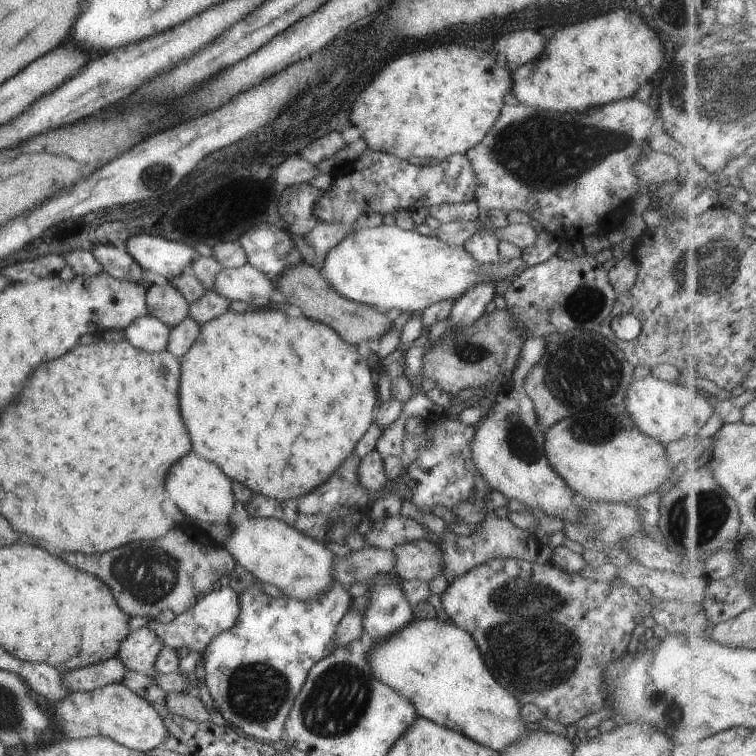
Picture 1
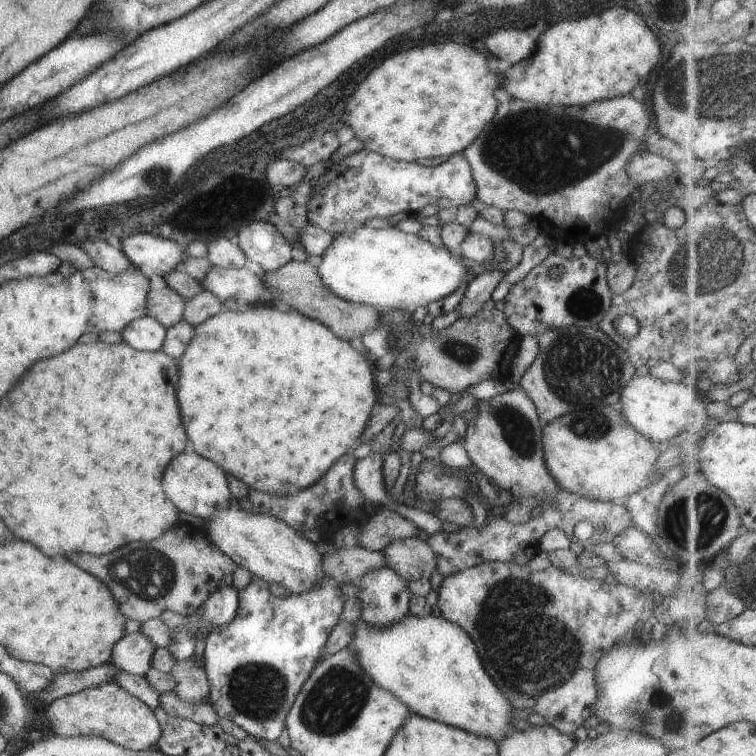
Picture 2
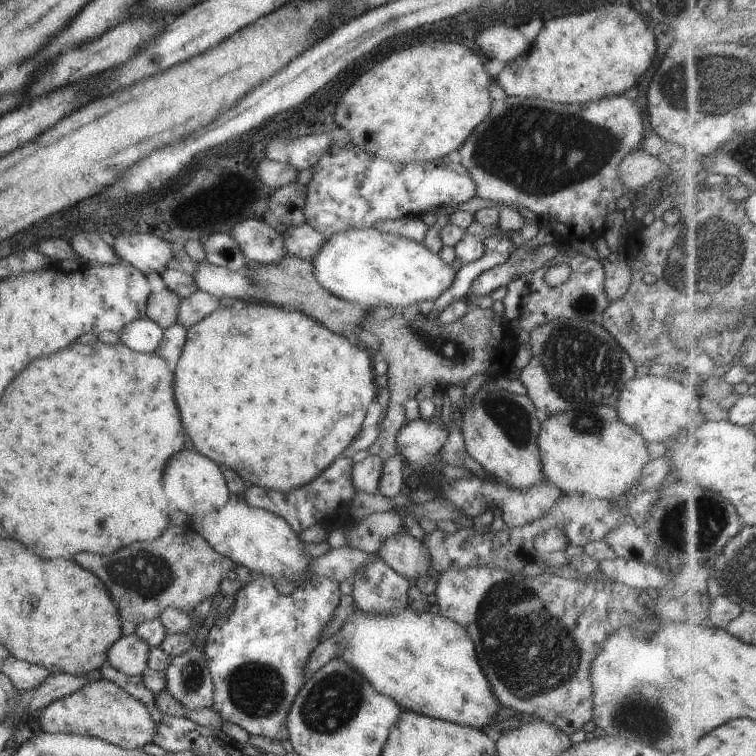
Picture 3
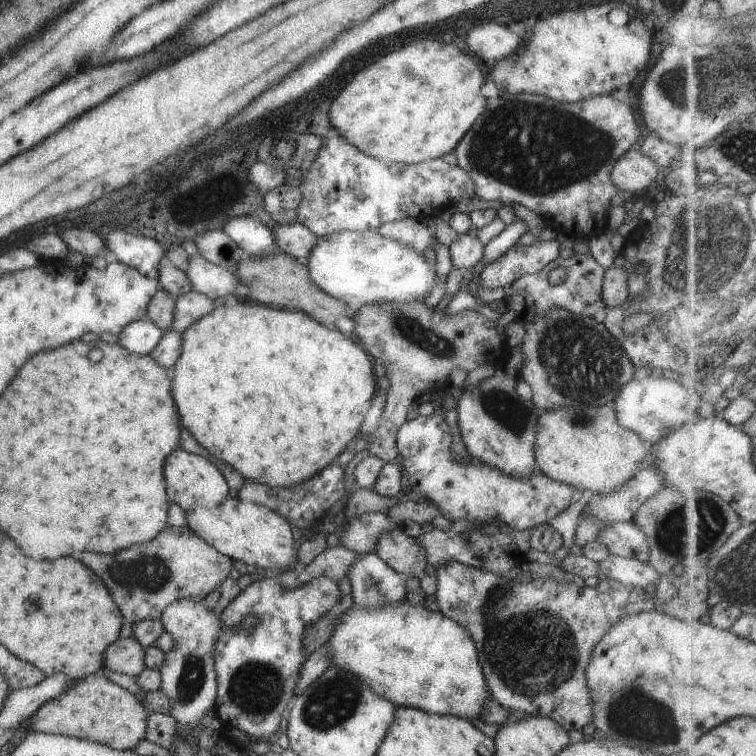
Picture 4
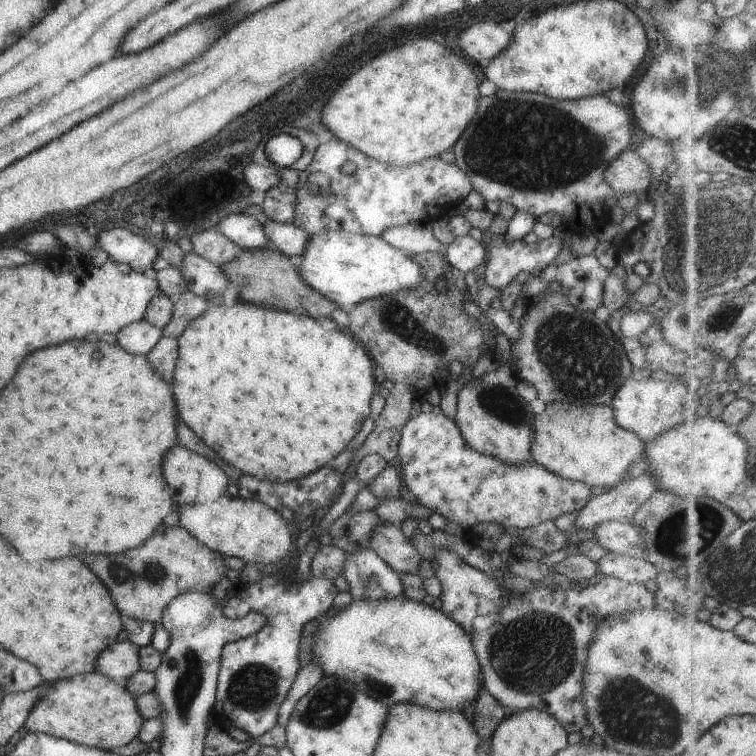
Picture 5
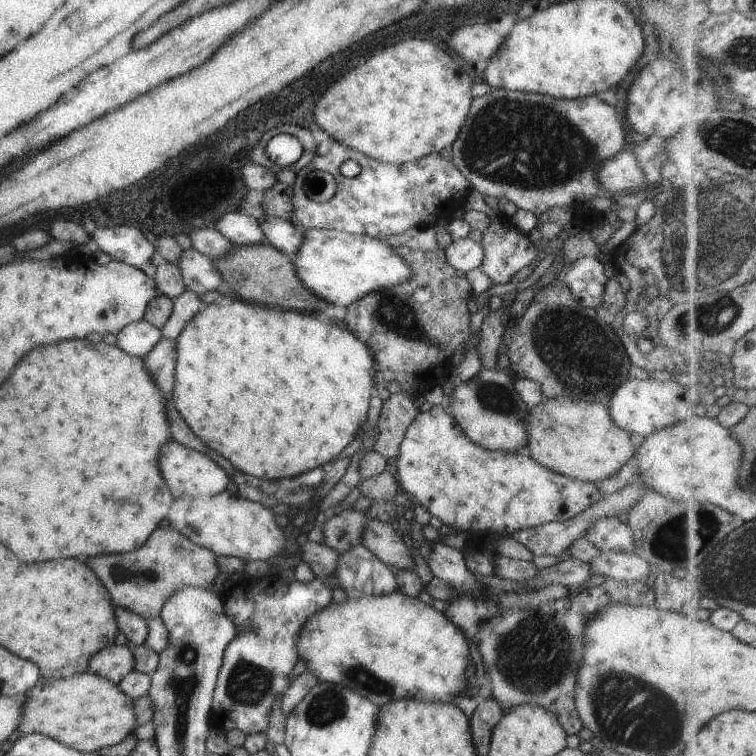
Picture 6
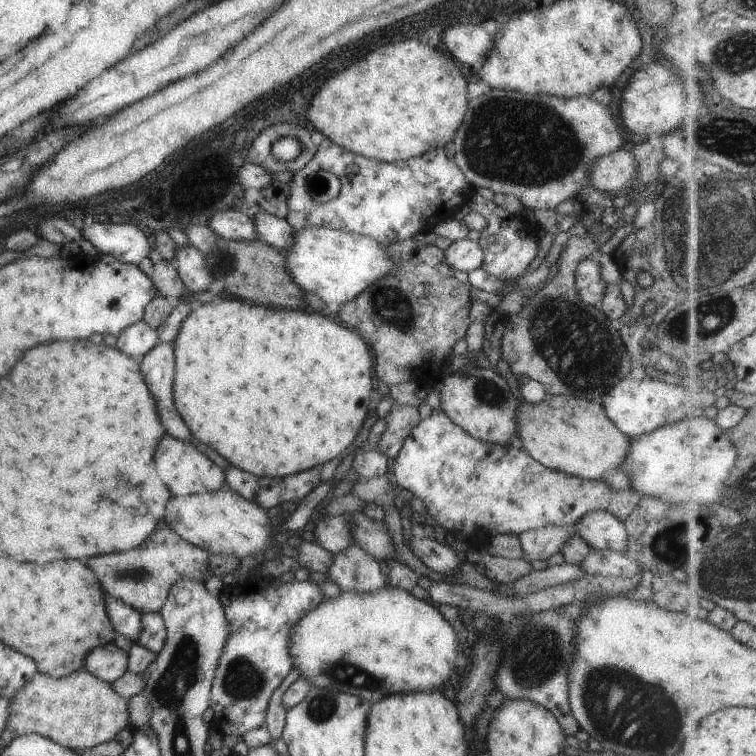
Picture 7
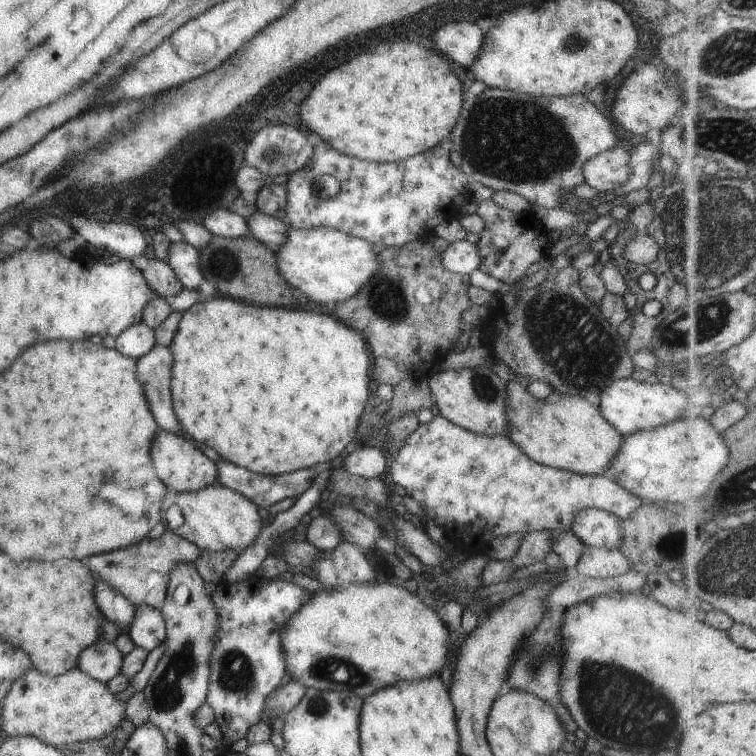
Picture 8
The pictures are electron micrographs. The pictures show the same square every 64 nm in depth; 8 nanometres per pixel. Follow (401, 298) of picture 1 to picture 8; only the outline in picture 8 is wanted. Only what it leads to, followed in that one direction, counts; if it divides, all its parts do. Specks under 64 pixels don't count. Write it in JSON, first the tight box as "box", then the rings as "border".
{"box":[274,227,381,307],"border":[[[288,227],[285,242],[274,251],[279,276],[293,289],[299,288],[309,300],[322,307],[329,302],[343,302],[351,298],[381,268],[377,249],[369,242],[329,227]]]}

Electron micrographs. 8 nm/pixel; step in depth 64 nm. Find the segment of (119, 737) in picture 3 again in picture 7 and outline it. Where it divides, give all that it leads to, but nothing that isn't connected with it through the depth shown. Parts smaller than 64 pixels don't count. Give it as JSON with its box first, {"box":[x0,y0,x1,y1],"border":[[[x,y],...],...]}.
{"box":[5,668,128,750],"border":[[[84,668],[59,678],[35,672],[9,699],[5,730],[17,735],[38,734],[65,748],[85,750],[111,740],[127,726],[127,706],[128,699],[115,694],[111,683],[91,676]]]}

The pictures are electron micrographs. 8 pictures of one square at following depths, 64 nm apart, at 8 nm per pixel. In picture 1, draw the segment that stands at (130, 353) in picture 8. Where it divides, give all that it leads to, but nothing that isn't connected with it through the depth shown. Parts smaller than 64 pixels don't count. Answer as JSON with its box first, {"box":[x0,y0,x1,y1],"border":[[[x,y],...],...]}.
{"box":[123,314,170,352],"border":[[[145,314],[134,318],[123,330],[124,338],[133,348],[147,352],[163,351],[170,327],[158,318]]]}

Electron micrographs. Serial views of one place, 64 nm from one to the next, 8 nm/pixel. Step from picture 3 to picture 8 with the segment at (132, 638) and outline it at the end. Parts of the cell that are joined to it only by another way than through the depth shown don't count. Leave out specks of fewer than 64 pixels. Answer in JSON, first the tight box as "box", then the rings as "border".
{"box":[77,639,123,682],"border":[[[98,639],[91,646],[83,648],[77,656],[77,667],[85,676],[97,682],[107,682],[119,673],[123,656],[115,647],[115,643]]]}

